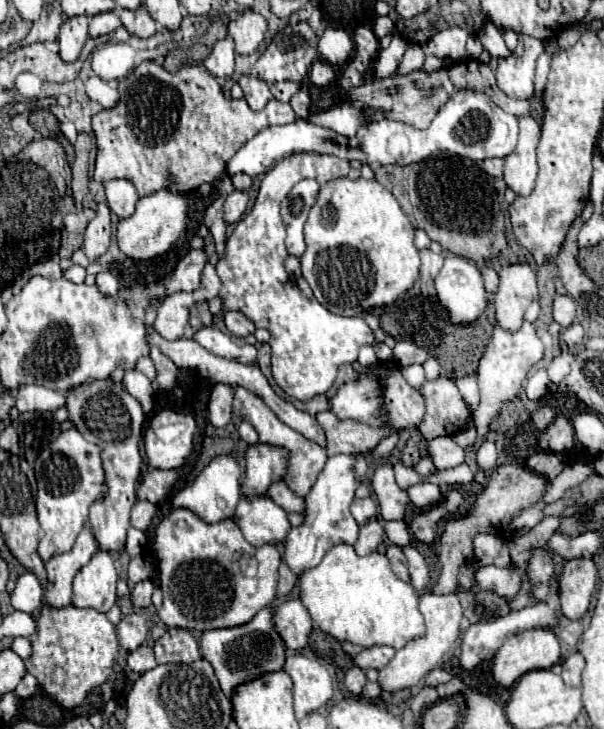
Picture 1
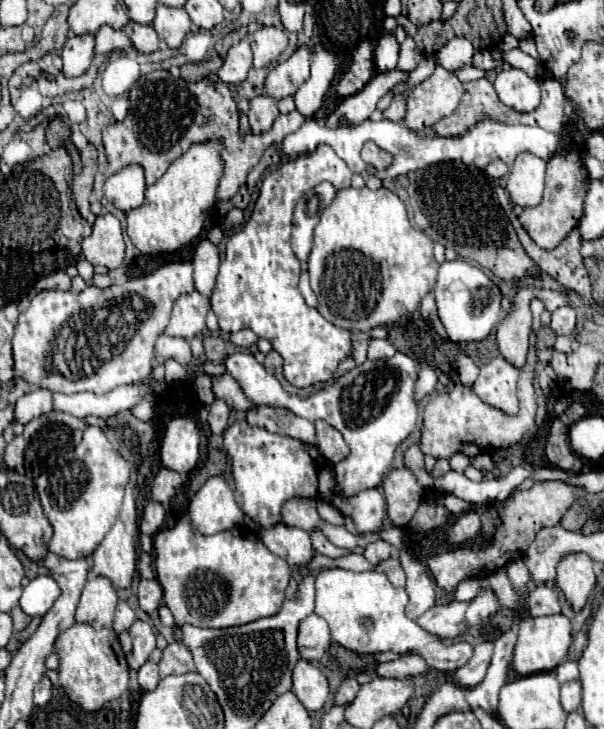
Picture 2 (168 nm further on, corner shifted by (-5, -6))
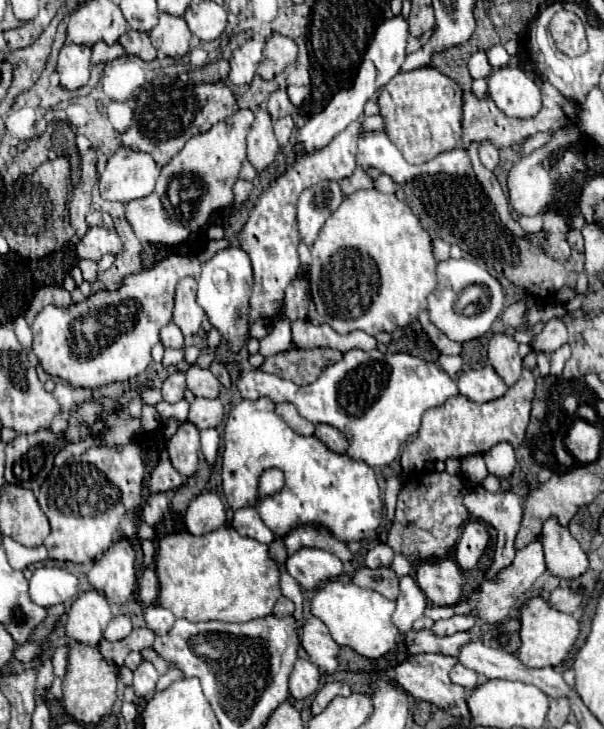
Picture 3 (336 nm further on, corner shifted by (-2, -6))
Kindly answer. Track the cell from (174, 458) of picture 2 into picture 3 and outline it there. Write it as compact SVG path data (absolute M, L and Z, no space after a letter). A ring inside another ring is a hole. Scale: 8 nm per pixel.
M185 422L167 442L167 454L183 476L193 476L197 470L197 452L199 452L199 430L195 424Z

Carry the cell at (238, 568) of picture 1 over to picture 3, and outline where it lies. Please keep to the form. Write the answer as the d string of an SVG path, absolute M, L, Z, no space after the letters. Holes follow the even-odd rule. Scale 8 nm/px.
M223 526L201 538L189 536L189 532L163 536L157 542L155 564L159 604L189 622L249 622L273 614L281 598L281 566L269 556L269 548L241 536L231 526Z

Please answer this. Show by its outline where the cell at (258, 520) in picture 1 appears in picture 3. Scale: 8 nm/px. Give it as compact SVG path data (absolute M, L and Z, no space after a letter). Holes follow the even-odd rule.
M303 546L287 558L287 572L307 590L315 590L323 580L337 578L343 572L341 560L325 550Z

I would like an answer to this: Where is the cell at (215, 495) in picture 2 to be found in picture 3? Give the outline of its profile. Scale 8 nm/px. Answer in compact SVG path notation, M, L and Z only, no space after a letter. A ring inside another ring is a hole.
M215 492L199 494L184 513L185 529L195 536L213 532L227 524L227 512Z

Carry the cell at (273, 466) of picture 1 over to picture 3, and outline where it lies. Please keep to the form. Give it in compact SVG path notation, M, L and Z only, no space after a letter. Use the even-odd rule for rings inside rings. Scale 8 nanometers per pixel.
M267 398L255 402L241 400L231 408L223 432L223 492L233 510L255 506L261 520L275 536L285 536L301 524L323 524L327 526L341 542L367 540L371 538L381 524L381 492L375 480L375 472L363 464L353 462L345 454L331 452L319 438L301 436L293 432L275 412L275 406ZM279 468L285 474L285 486L277 494L259 498L259 480L263 470Z

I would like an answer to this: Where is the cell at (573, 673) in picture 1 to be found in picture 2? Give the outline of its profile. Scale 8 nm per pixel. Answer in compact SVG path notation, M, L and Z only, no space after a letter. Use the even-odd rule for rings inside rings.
M572 680L572 682L562 684L562 688L560 688L560 702L562 702L562 708L566 712L574 712L574 710L580 708L582 688L580 688L580 682L578 680Z

